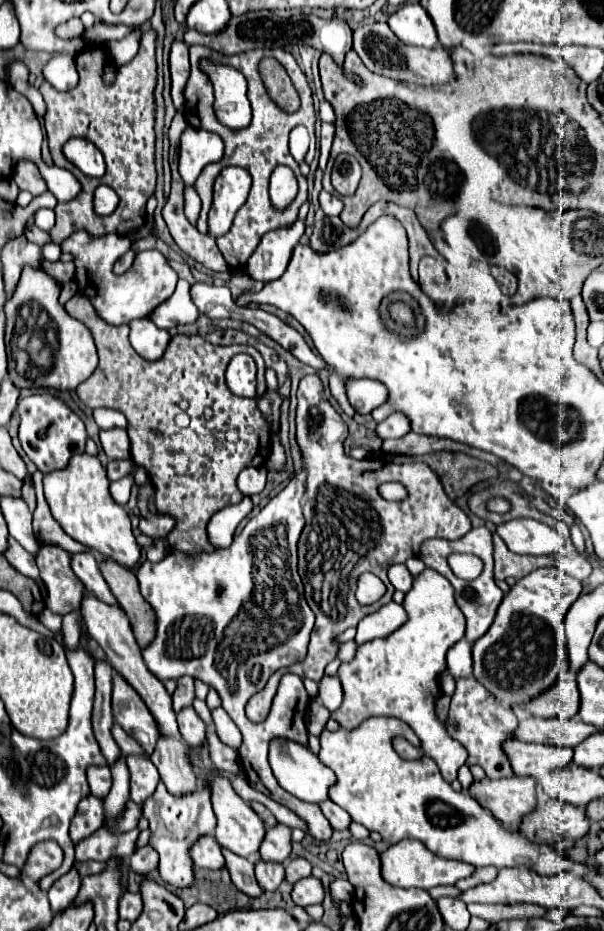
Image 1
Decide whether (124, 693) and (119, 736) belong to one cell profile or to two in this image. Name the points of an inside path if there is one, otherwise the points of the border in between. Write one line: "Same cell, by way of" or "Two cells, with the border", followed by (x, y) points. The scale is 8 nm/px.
Two cells, with the border (115, 723), (120, 725), (121, 729), (126, 734), (129, 734), (129, 737), (137, 740), (140, 746), (144, 747), (148, 756)

